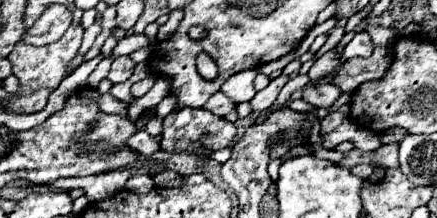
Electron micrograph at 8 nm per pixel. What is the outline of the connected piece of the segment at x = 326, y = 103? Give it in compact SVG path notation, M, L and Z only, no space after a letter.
M309 83L303 87L303 99L317 109L329 109L339 95L341 91L333 83Z

